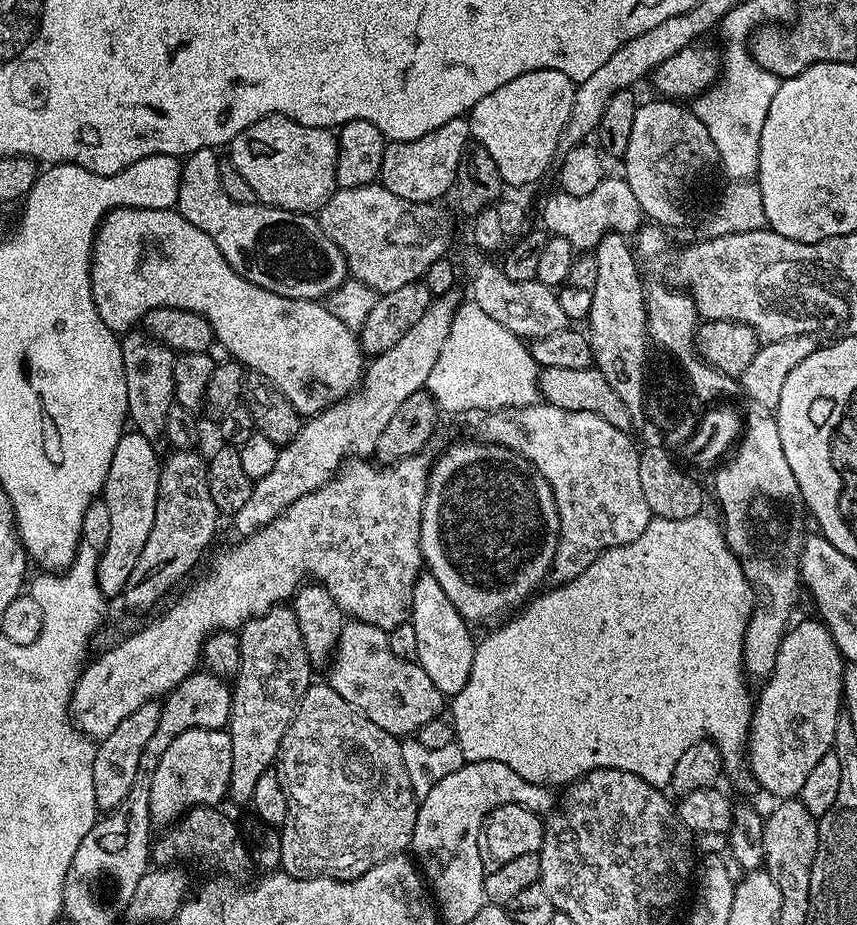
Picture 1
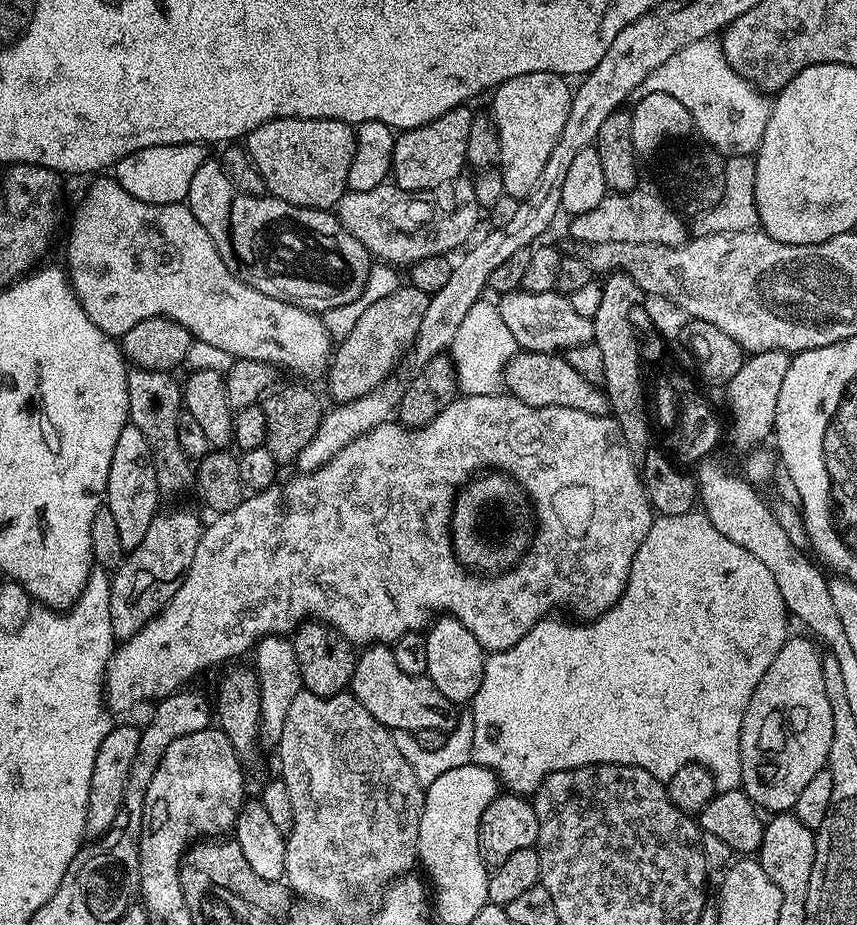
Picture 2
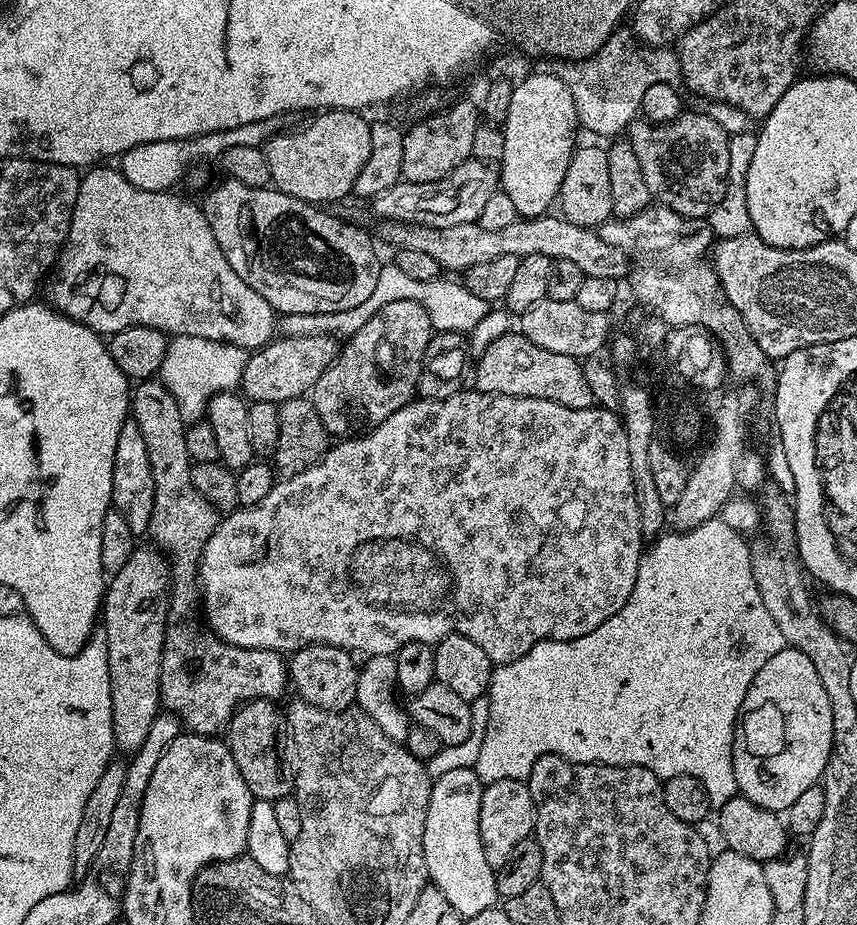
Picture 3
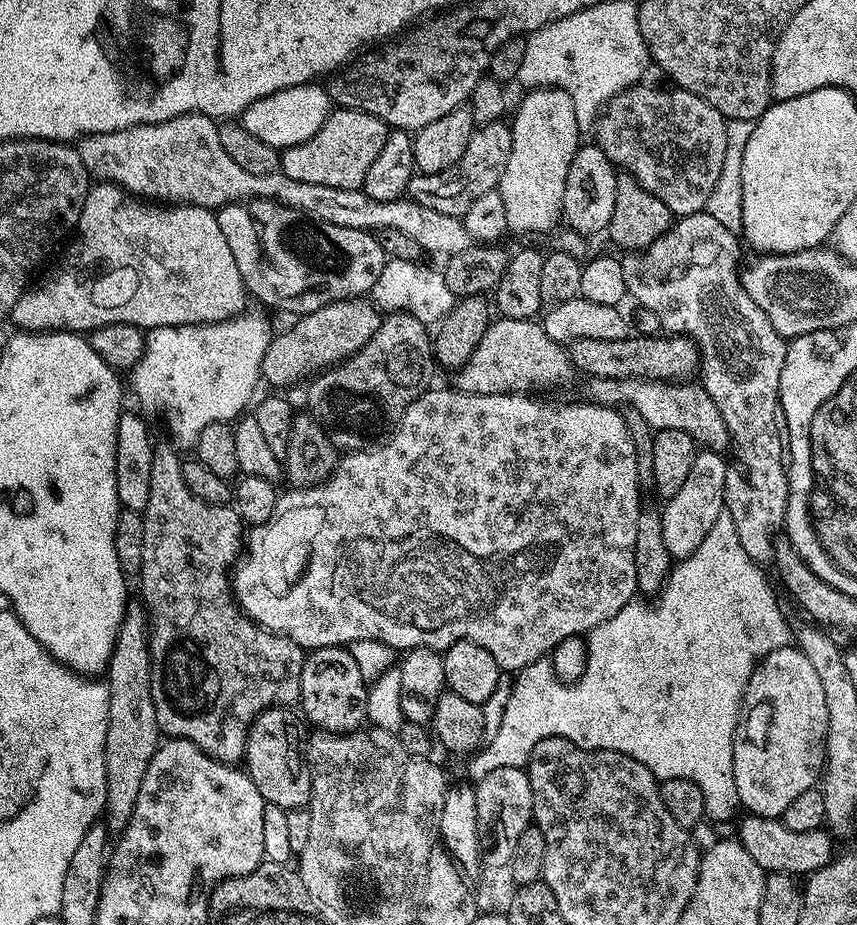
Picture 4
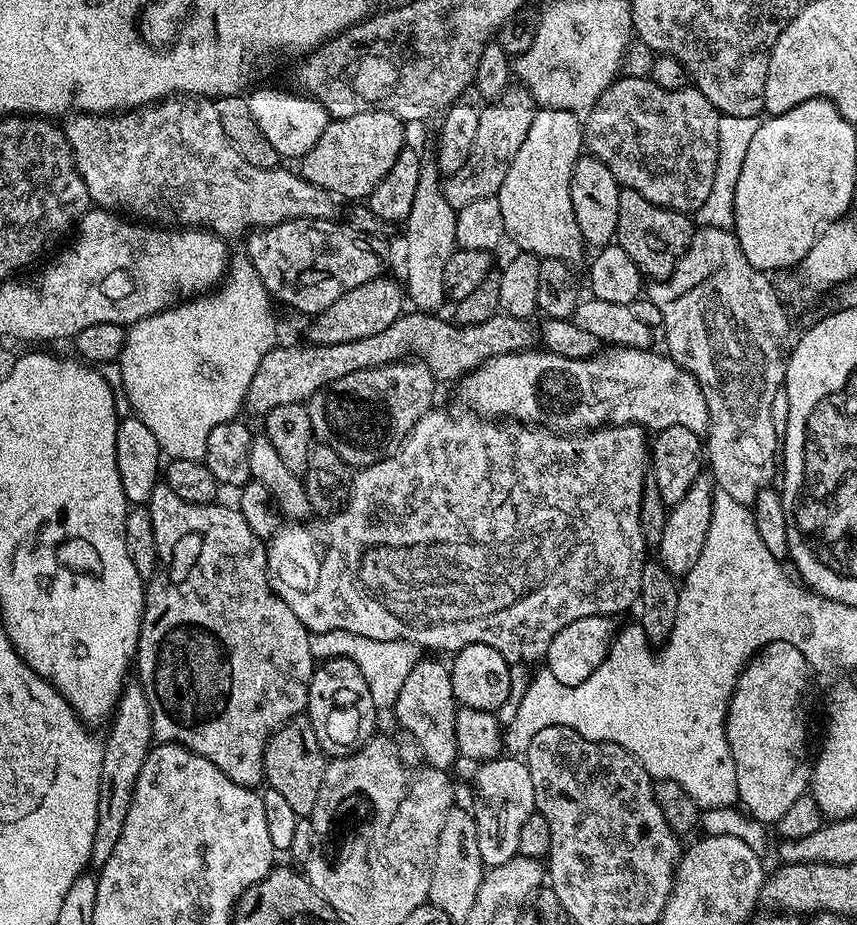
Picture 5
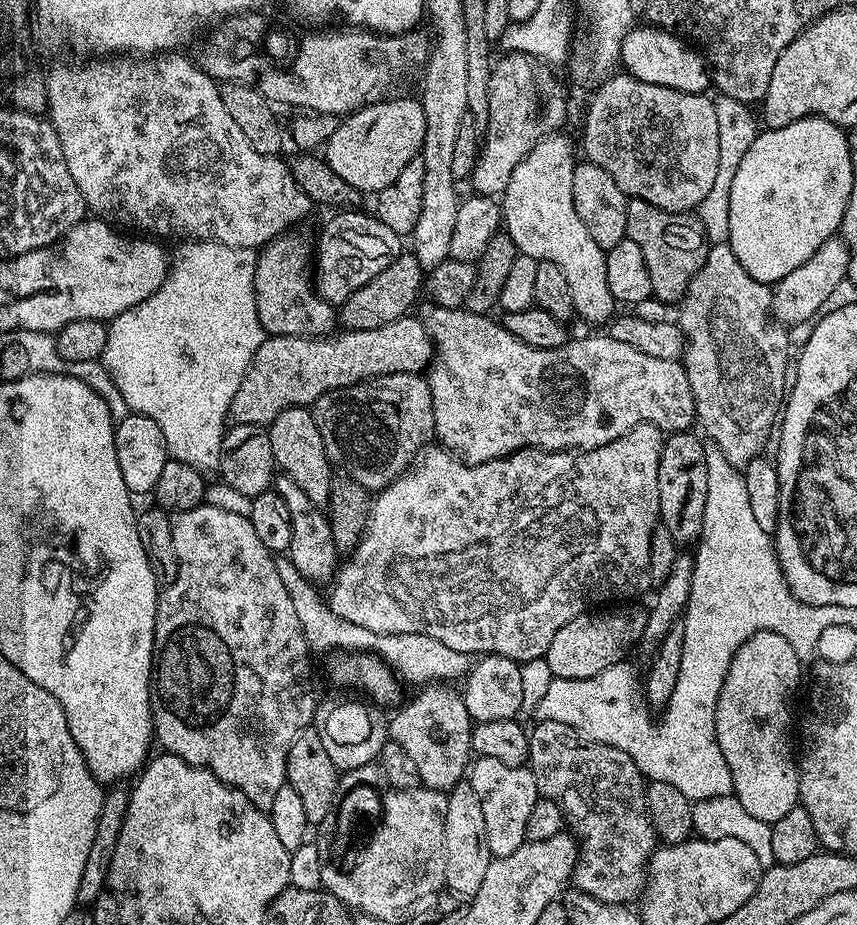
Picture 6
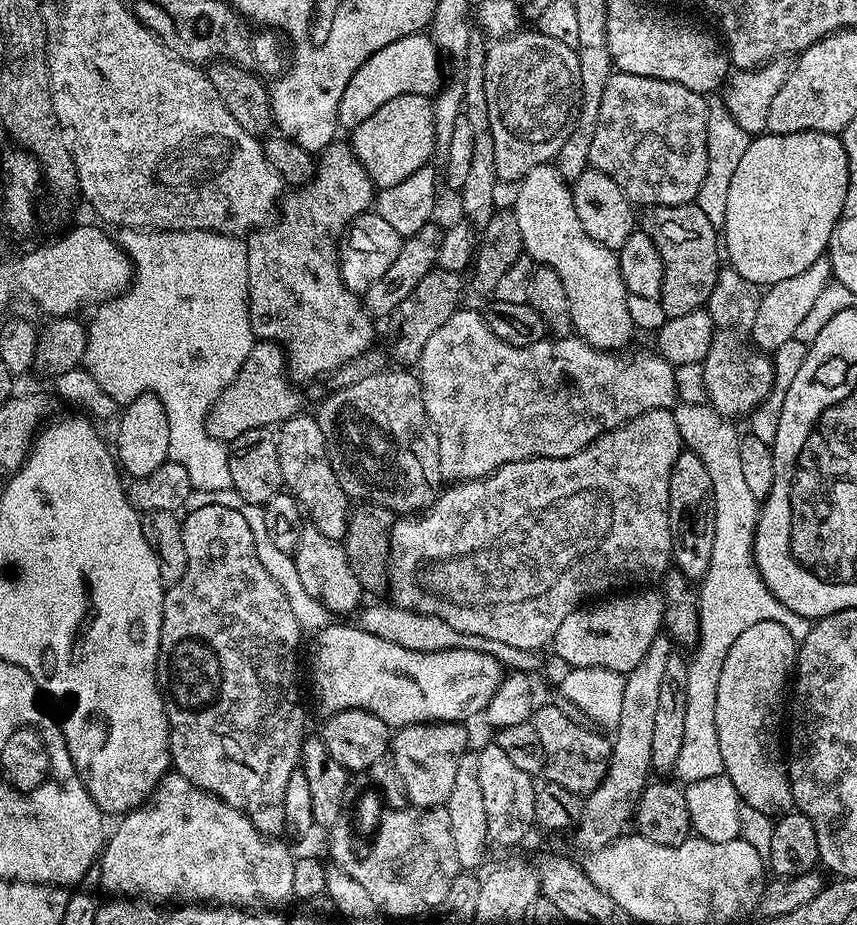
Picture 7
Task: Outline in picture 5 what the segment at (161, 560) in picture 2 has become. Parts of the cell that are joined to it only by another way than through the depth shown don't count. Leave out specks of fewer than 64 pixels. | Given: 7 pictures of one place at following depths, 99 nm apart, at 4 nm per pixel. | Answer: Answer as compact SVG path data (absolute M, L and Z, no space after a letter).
M125 683L124 689L120 691L115 713L111 717L111 724L112 730L108 734L108 740L106 736L103 741L102 778L98 786L98 818L94 826L94 846L90 861L91 867L96 870L106 866L118 838L122 838L122 826L126 826L130 802L134 802L134 786L138 782L138 774L142 774L142 766L154 747L152 711L143 684Z

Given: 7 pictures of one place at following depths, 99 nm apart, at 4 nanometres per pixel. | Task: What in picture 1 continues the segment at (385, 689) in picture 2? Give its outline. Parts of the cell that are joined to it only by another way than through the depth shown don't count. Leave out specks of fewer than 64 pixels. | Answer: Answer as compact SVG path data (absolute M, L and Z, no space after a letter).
M349 619L345 623L327 672L327 683L342 694L350 706L370 718L374 726L382 726L382 730L397 738L411 737L446 708L446 698L438 686L430 682L426 670L415 660L398 658L398 654L390 650L387 631L361 620Z

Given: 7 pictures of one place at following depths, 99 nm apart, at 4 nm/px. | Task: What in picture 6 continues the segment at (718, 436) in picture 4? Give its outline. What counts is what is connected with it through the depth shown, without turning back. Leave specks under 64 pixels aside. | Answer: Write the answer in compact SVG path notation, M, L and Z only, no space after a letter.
M429 307L426 315L426 327L434 345L434 355L430 367L426 372L426 379L430 386L430 398L432 399L432 413L434 414L434 436L443 447L451 450L459 456L465 464L481 464L496 460L499 456L509 456L517 452L519 448L541 448L547 452L566 452L569 450L594 450L598 446L606 446L606 442L614 442L614 438L622 438L634 426L639 424L652 424L665 433L687 432L693 427L696 420L696 403L694 394L690 390L690 378L686 374L683 363L680 360L667 360L666 358L650 358L650 354L642 354L642 350L634 350L626 342L618 342L606 334L600 336L584 336L581 340L569 339L568 343L558 346L554 350L538 350L534 346L526 346L514 334L505 330L503 323L496 324L487 315L470 312L463 307L442 308Z

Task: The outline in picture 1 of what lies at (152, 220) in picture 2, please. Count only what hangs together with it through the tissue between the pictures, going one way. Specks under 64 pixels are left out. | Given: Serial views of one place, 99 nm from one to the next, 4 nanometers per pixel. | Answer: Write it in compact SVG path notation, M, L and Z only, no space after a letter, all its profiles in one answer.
M114 208L105 214L100 222L100 229L96 231L96 241L92 243L90 282L94 294L94 306L98 306L98 314L102 314L102 322L106 322L106 326L110 326L110 330L117 334L124 334L135 329L143 321L145 314L150 310L158 310L158 306L174 306L178 310L194 310L198 314L202 314L210 322L215 343L223 348L225 353L237 364L264 376L268 383L275 386L288 399L290 406L294 406L294 410L300 413L301 417L318 415L324 408L329 408L336 401L343 400L345 396L351 396L362 383L362 377L366 371L366 356L361 349L357 333L353 329L347 328L338 318L334 318L334 314L330 314L330 310L323 303L315 300L282 298L278 294L274 294L270 290L262 290L262 286L254 286L254 282L242 278L228 265L226 258L222 258L222 254L218 250L218 246L214 246L210 234L202 234L202 230L198 230L198 226L194 226L194 222L187 220L176 208Z

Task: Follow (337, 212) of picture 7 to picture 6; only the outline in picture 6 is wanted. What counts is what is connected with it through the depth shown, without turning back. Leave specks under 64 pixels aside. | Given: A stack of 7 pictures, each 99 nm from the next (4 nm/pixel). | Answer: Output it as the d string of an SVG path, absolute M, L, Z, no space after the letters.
M292 235L278 236L259 249L254 270L254 302L258 306L258 322L268 336L327 336L337 327L337 309L321 298L310 283L313 245L311 248L302 237Z

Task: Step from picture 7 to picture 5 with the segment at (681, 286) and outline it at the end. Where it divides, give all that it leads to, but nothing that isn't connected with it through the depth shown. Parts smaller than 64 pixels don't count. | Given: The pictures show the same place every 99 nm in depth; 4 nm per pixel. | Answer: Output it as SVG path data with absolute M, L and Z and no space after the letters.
M621 188L618 194L618 226L615 243L619 244L639 266L649 281L667 280L692 244L694 220L691 215L663 208L638 194L638 190Z

